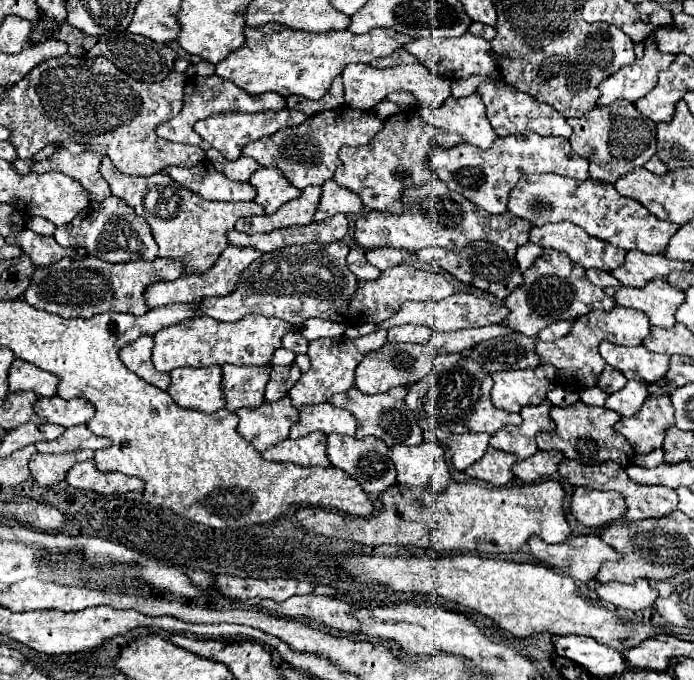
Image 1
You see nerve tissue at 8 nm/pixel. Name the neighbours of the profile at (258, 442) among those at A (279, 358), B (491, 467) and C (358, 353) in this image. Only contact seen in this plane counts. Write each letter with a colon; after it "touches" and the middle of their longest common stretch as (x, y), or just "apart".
A: apart
B: apart
C: touches (291, 403)

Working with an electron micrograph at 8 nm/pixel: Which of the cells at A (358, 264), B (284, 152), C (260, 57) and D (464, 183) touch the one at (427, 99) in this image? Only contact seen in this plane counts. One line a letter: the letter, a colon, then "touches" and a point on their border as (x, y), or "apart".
A: apart
B: touches (358, 109)
C: touches (352, 63)
D: apart

